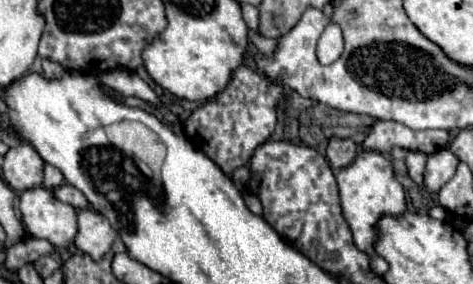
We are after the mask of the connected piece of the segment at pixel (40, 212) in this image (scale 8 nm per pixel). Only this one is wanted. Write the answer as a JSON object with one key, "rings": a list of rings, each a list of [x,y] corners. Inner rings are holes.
{"rings":[[[45,187],[29,189],[19,199],[19,209],[27,231],[35,239],[45,239],[55,247],[69,247],[77,235],[77,211],[53,199]]]}

